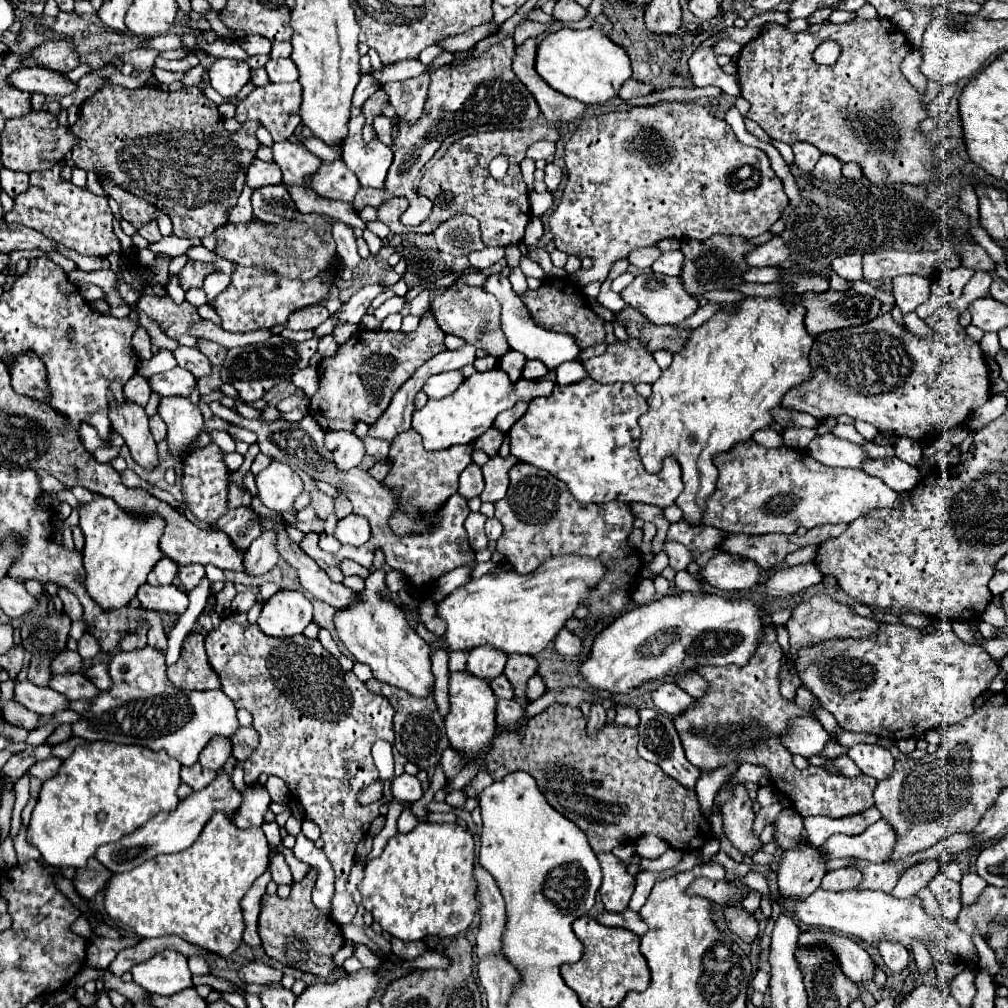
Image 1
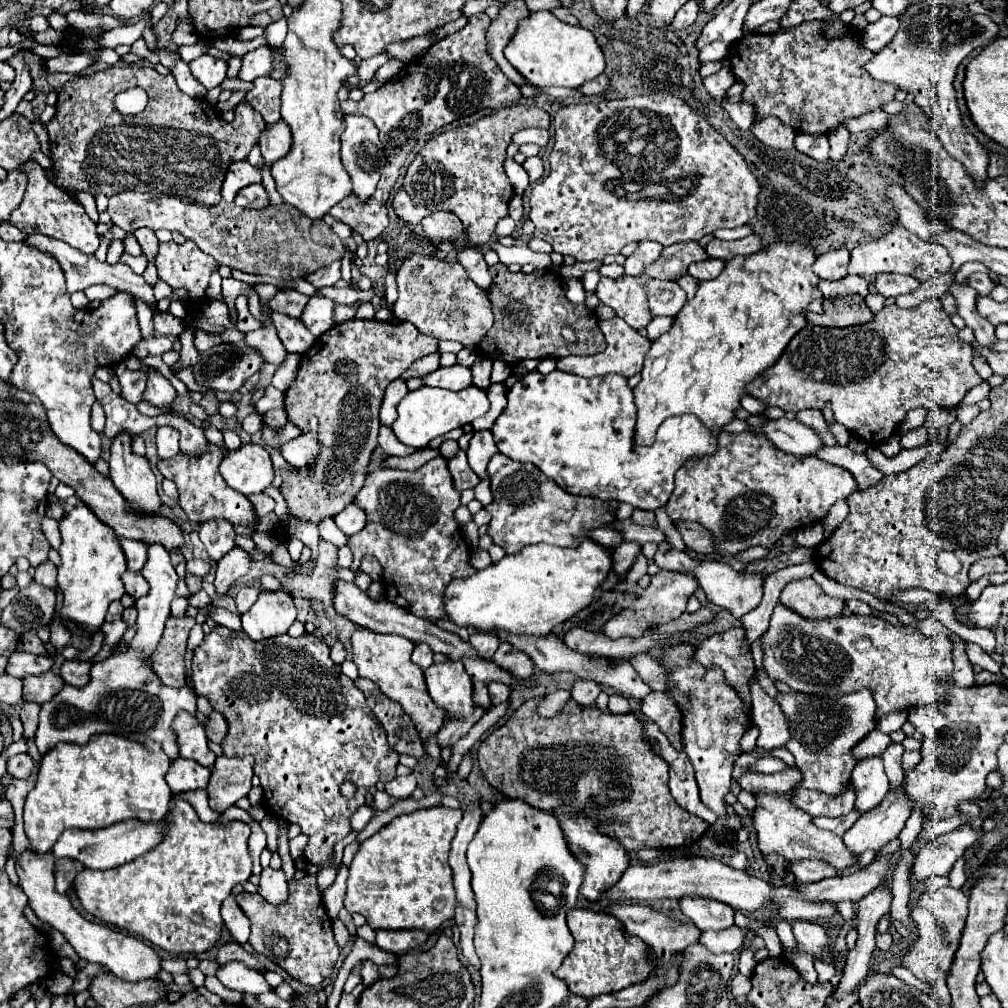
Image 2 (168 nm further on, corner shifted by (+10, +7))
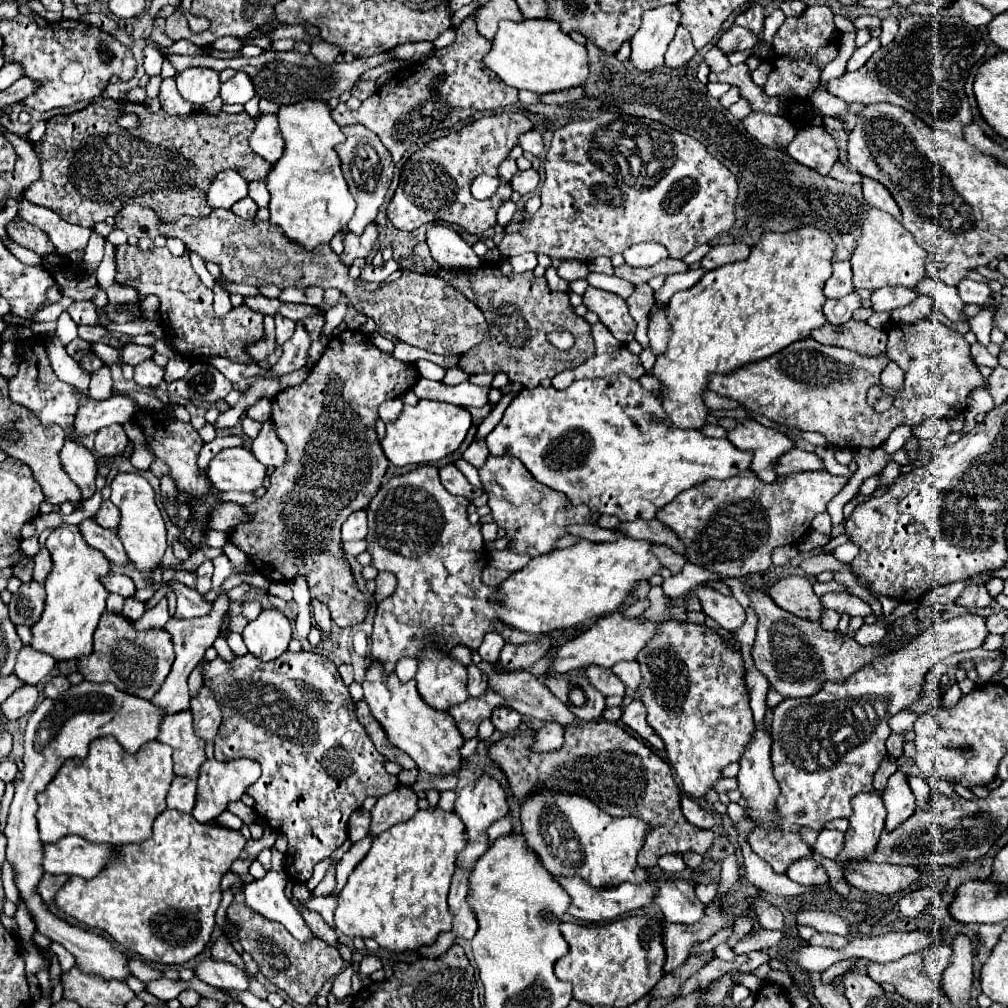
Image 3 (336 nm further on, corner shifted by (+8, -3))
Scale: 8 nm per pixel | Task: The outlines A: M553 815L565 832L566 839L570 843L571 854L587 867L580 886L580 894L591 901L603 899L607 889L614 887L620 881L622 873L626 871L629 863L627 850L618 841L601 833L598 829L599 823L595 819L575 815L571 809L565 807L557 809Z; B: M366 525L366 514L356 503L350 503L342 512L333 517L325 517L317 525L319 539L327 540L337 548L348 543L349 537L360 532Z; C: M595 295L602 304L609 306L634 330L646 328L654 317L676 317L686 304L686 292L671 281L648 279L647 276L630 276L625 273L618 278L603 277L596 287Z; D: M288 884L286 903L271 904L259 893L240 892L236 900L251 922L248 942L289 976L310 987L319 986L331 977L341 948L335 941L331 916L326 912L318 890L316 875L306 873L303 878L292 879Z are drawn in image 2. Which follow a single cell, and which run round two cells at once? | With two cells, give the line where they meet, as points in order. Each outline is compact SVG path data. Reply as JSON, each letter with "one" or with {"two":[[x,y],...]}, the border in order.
{"A":"one","B":{"two":[[333,517],[333,522],[348,537]]},"C":{"two":[[648,279],[646,283],[647,302],[649,309],[655,316]]},"D":"one"}

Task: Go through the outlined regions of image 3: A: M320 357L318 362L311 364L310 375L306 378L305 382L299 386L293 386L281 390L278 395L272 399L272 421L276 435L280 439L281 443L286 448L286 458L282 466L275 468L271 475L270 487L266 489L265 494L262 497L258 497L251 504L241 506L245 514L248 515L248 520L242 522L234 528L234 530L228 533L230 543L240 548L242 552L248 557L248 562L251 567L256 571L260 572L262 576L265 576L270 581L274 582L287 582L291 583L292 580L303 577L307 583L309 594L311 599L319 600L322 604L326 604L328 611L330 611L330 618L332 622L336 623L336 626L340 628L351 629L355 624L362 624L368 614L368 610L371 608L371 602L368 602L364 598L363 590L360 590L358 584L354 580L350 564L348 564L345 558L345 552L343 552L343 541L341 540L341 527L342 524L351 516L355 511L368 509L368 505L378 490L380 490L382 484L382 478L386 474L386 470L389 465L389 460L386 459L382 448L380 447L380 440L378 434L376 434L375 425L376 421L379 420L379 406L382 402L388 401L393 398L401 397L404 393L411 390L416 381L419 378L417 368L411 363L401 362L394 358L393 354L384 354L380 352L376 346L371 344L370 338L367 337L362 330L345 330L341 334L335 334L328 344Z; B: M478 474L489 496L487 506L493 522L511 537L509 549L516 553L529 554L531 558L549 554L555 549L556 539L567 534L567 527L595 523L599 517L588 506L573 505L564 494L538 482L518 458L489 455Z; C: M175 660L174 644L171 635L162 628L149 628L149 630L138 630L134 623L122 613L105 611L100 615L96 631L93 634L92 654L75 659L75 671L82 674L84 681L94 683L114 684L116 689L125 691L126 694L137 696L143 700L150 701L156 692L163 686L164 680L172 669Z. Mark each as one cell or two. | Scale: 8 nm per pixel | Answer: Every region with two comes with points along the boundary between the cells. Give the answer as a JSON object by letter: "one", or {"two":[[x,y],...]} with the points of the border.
{"A":"one","B":"one","C":"one"}

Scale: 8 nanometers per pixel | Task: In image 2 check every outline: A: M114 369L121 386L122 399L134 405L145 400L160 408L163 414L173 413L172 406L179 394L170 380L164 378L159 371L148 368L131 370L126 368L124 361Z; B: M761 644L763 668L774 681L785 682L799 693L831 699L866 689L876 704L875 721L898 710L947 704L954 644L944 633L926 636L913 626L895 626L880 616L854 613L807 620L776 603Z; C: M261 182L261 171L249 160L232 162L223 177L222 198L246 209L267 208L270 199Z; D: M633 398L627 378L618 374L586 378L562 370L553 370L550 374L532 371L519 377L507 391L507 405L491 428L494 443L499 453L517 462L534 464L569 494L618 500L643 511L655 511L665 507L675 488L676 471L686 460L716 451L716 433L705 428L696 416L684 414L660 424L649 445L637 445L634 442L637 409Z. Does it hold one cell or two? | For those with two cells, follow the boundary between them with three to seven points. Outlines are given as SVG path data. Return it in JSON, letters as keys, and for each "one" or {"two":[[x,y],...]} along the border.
{"A":{"two":[[148,369],[146,371],[147,383],[141,393],[143,399]]},"B":"one","C":{"two":[[260,183],[249,183],[242,187],[234,196],[234,201]]},"D":"one"}

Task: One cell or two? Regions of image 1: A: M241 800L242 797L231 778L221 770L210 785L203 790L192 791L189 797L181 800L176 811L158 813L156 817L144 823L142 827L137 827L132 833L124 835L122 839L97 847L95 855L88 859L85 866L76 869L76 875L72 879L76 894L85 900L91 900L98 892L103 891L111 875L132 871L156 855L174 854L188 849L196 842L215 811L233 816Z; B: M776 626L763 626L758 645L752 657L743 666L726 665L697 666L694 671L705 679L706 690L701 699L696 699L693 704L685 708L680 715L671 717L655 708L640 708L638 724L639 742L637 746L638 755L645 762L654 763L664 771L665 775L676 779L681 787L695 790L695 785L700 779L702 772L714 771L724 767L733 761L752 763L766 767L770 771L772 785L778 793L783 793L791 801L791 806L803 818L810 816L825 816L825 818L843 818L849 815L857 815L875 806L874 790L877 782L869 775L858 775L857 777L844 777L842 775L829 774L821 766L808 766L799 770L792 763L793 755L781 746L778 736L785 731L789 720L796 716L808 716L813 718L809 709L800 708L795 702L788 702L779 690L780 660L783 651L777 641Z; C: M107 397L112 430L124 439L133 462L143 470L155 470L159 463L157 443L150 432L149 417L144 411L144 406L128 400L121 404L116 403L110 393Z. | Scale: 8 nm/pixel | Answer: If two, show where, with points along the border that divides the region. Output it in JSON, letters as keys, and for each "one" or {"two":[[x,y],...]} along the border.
{"A":{"two":[[93,857],[103,866],[113,873]]},"B":{"two":[[672,717],[672,722],[679,736],[685,757],[702,771]]},"C":"one"}

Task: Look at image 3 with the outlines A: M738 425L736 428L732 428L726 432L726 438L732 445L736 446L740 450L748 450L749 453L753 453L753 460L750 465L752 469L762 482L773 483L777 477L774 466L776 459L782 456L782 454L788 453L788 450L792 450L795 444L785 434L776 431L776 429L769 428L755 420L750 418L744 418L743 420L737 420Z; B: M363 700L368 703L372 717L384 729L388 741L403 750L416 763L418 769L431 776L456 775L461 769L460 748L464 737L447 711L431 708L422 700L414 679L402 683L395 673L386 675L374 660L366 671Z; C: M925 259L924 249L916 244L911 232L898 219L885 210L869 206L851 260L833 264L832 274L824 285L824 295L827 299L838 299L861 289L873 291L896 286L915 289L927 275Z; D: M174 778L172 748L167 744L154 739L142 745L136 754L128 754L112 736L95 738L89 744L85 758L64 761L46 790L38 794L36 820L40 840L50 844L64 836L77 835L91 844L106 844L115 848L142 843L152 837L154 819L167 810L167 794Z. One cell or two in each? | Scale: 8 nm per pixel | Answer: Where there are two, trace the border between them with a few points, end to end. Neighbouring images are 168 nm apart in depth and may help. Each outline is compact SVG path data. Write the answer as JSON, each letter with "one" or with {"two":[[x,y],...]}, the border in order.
{"A":"one","B":"one","C":{"two":[[849,260],[852,274],[851,284],[855,290]]},"D":"one"}

